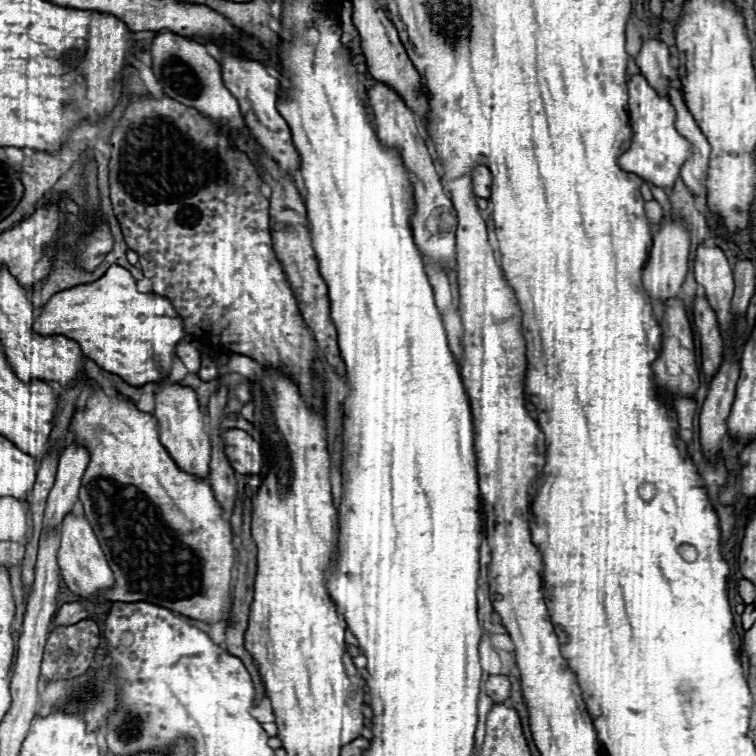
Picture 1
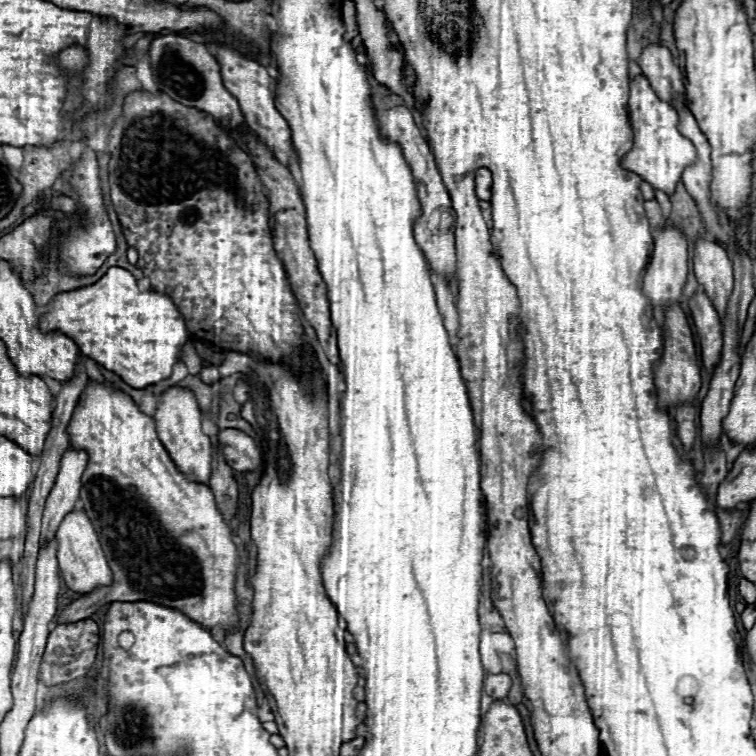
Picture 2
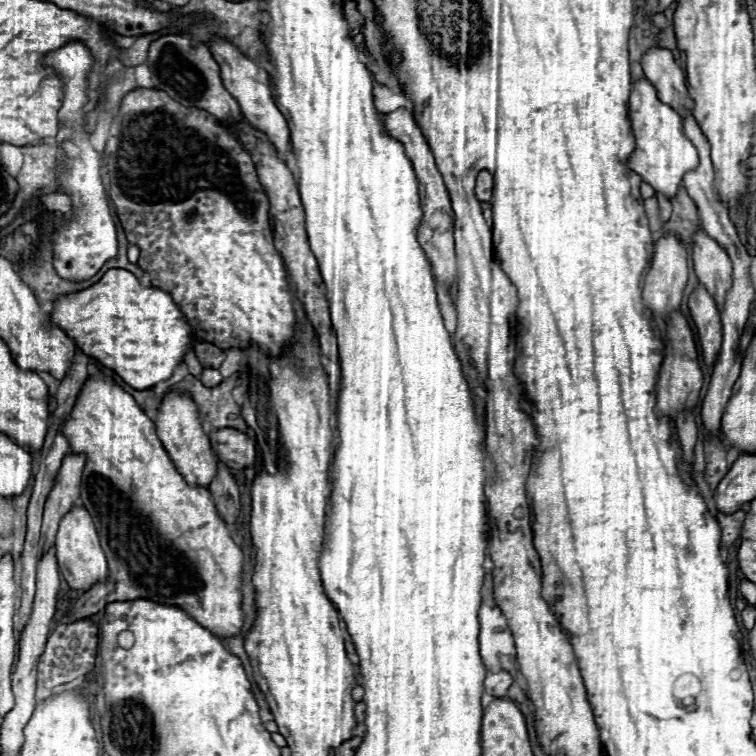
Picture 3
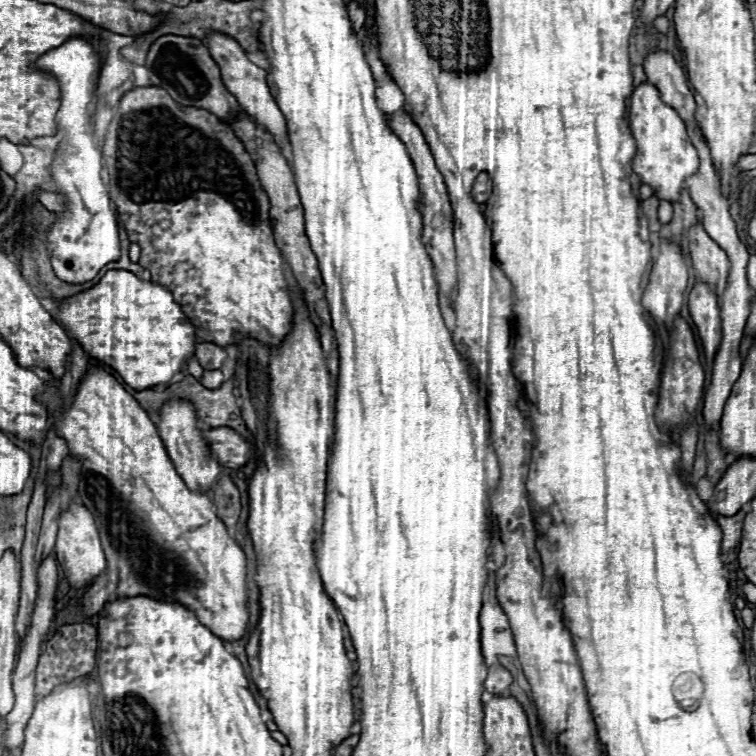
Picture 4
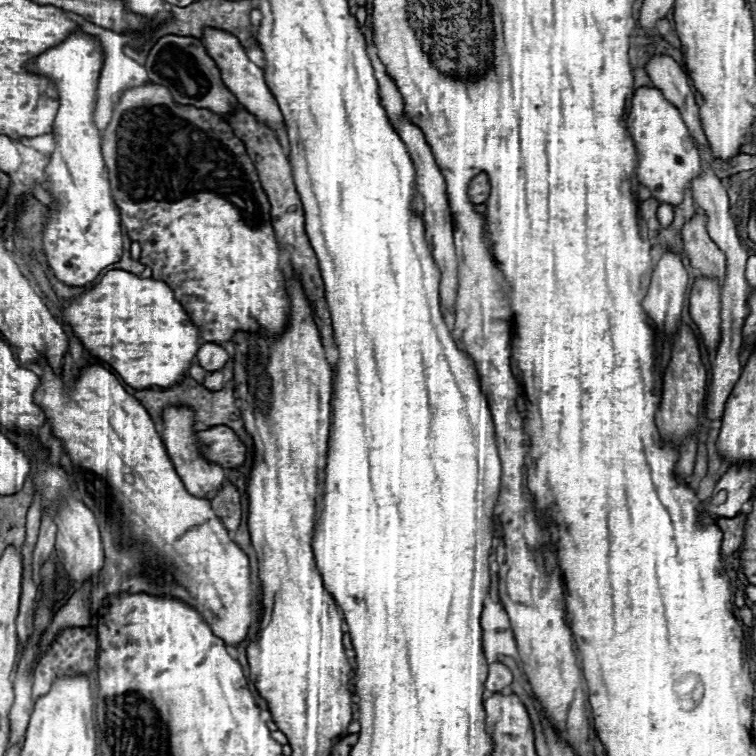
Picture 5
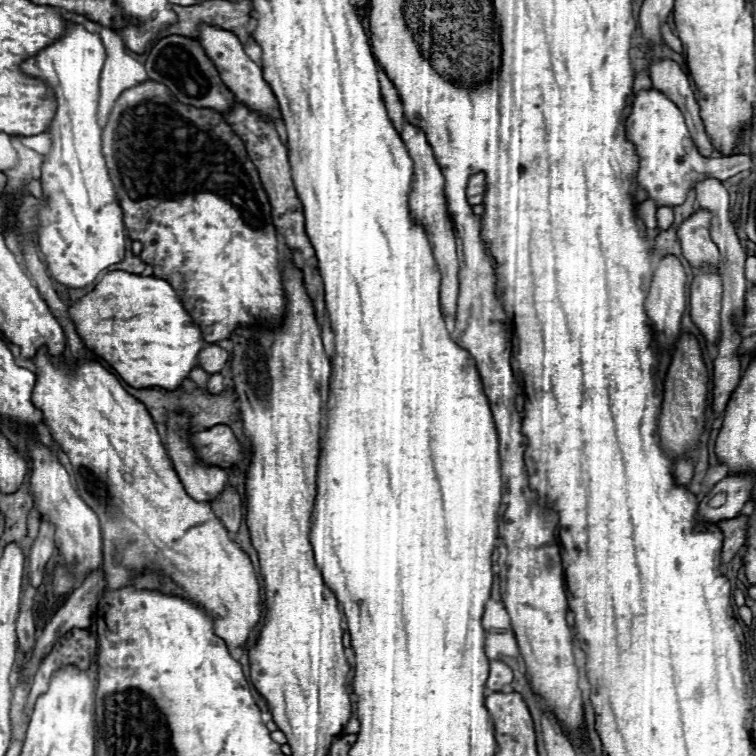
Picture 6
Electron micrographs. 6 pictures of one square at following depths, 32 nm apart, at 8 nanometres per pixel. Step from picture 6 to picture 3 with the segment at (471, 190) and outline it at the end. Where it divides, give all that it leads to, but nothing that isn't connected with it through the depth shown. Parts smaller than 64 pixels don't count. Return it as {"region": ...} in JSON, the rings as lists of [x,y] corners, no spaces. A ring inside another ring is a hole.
{"region":[[[482,170],[476,178],[476,188],[474,188],[474,194],[480,202],[488,202],[492,198],[492,176]]]}

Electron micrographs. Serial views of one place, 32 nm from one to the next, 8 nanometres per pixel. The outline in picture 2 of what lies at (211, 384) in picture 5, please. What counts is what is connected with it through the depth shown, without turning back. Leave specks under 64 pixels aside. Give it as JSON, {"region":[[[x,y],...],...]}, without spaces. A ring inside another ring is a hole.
{"region":[[[204,364],[204,366],[202,366],[202,372],[200,372],[200,378],[202,378],[204,384],[214,384],[214,382],[218,382],[218,380],[220,380],[218,368]]]}

